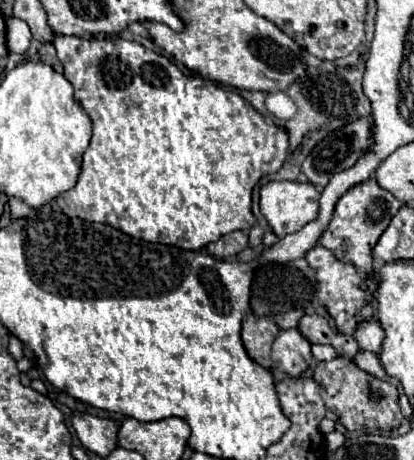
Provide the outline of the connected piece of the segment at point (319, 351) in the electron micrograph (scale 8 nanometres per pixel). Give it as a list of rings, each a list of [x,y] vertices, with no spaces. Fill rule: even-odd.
[[[320,344],[312,346],[312,354],[314,354],[316,360],[326,360],[326,362],[328,362],[328,360],[334,360],[334,358],[338,356],[332,346],[320,346]]]

